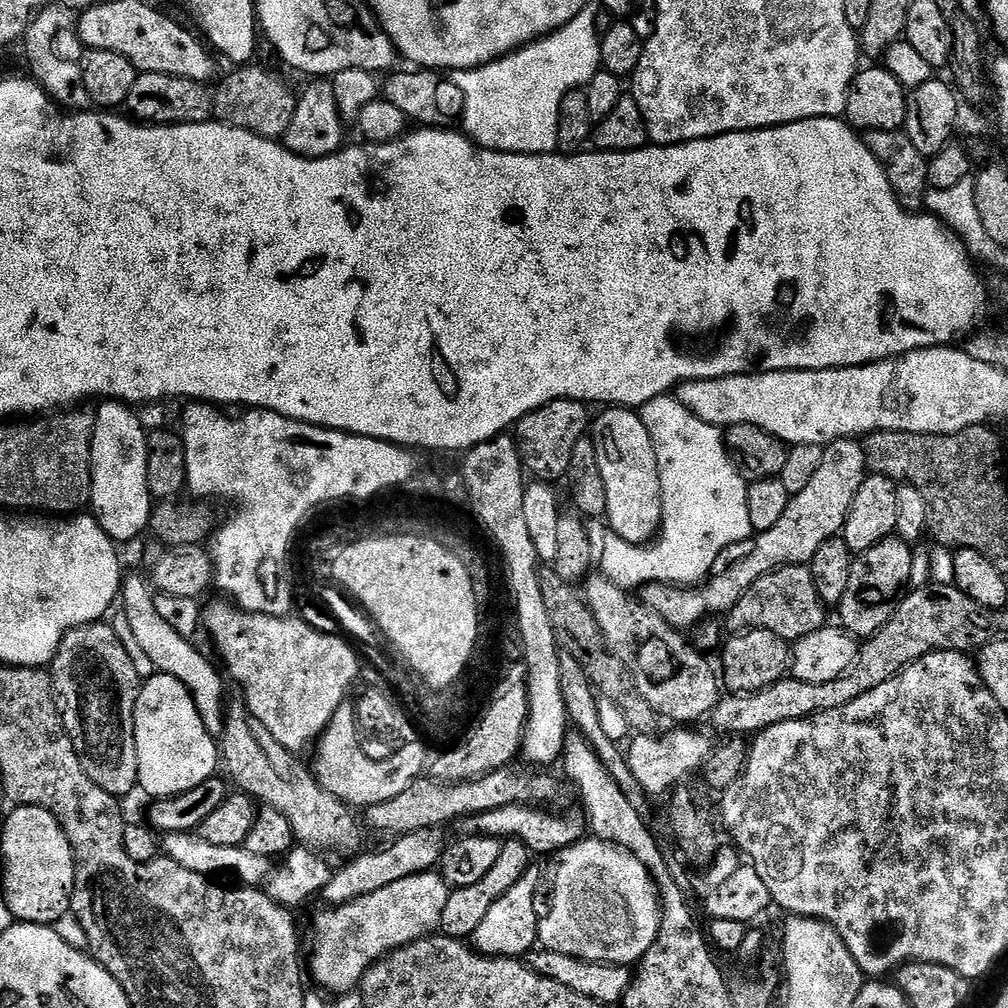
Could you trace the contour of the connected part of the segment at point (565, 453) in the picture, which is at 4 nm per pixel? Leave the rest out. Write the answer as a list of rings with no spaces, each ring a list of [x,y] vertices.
[[[555,400],[546,407],[530,412],[514,428],[514,441],[521,467],[527,475],[544,483],[555,483],[567,475],[570,454],[577,441],[583,439],[590,424],[589,409],[575,400]]]

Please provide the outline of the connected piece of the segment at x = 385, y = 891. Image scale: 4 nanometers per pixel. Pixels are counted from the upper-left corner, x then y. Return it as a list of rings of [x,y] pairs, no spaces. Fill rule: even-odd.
[[[423,872],[402,882],[390,882],[374,894],[359,896],[349,904],[329,907],[329,912],[320,912],[312,924],[312,980],[328,994],[348,994],[359,985],[366,970],[377,960],[389,956],[394,950],[431,936],[439,929],[442,910],[446,910],[449,889],[435,872]]]

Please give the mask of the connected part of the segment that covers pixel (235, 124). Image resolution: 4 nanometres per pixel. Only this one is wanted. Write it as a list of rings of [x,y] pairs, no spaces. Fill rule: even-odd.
[[[240,66],[221,82],[210,99],[215,115],[233,128],[245,128],[265,140],[279,141],[283,137],[290,120],[294,116],[297,97],[276,76],[271,76],[264,68]]]

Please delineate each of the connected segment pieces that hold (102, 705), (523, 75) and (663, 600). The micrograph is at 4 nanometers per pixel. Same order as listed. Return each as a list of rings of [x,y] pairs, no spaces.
[[[97,622],[94,624],[87,624],[86,626],[78,626],[74,630],[70,630],[66,634],[66,638],[62,638],[62,642],[58,646],[56,656],[52,659],[50,665],[50,683],[52,686],[53,697],[58,698],[58,708],[62,713],[62,727],[68,733],[68,737],[72,739],[72,745],[76,751],[76,757],[80,763],[80,769],[86,774],[86,778],[90,778],[90,782],[94,782],[104,792],[107,792],[109,797],[116,798],[116,796],[124,796],[131,788],[137,787],[136,773],[133,765],[130,763],[130,756],[124,753],[124,744],[126,748],[126,704],[120,701],[120,692],[124,692],[128,688],[128,664],[124,661],[124,650],[116,642],[116,634],[112,630],[108,622]]]
[[[589,2],[557,32],[480,68],[455,73],[454,80],[464,95],[463,135],[489,152],[517,152],[523,156],[555,153],[559,106],[564,96],[587,86],[601,67],[601,37],[594,34],[597,13],[597,5]]]
[[[856,438],[835,440],[823,449],[821,462],[806,488],[789,499],[785,512],[770,530],[724,548],[722,554],[714,558],[714,566],[699,586],[645,584],[639,589],[639,599],[648,611],[656,613],[673,630],[692,630],[709,618],[723,617],[738,602],[741,594],[758,582],[758,578],[775,572],[777,568],[808,566],[823,543],[839,537],[844,531],[844,520],[854,496],[865,477],[861,441]]]

